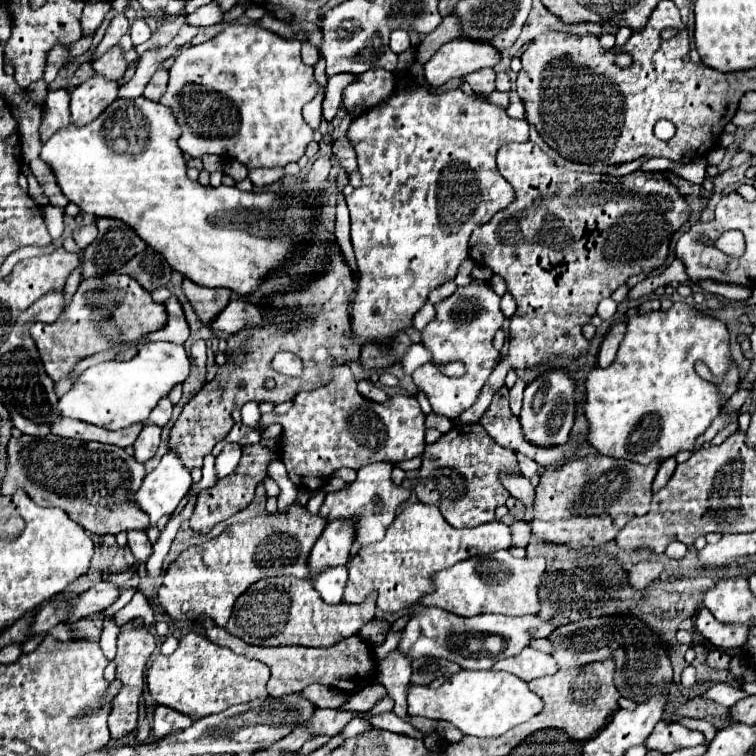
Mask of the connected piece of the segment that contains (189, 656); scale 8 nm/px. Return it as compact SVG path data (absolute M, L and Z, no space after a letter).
M190 632L180 638L180 644L172 656L158 654L148 670L148 692L154 702L178 710L192 720L224 712L234 704L246 704L256 698L266 698L266 682L270 670L260 660L236 656L224 646L216 646L206 636Z

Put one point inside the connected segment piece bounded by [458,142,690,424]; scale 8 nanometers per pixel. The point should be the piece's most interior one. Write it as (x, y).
(570, 239)

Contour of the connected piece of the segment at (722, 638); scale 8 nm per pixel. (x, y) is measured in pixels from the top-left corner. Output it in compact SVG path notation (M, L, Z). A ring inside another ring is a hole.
M708 608L698 610L698 614L694 618L694 626L704 640L708 640L714 648L720 648L720 650L740 648L748 638L748 626L744 626L744 624L722 624L710 614Z

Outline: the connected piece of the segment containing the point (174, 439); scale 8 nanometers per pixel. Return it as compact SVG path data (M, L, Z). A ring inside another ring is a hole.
M338 248L330 252L330 266L324 276L308 278L302 286L302 292L276 296L268 308L306 308L312 312L298 330L284 332L276 330L276 326L266 328L248 328L228 338L226 358L228 362L218 368L216 378L208 382L182 410L178 422L170 430L168 446L174 450L184 468L202 468L202 460L206 454L214 450L218 442L222 442L232 424L232 410L242 408L250 400L280 404L286 400L294 400L294 396L302 390L316 390L326 386L332 380L332 368L348 362L356 362L360 356L360 346L350 338L350 296L354 294L356 284L352 280L350 268L340 258ZM278 352L294 352L306 366L306 374L300 376L282 376L270 368L274 354ZM268 380L274 380L276 386L272 390L266 388Z

